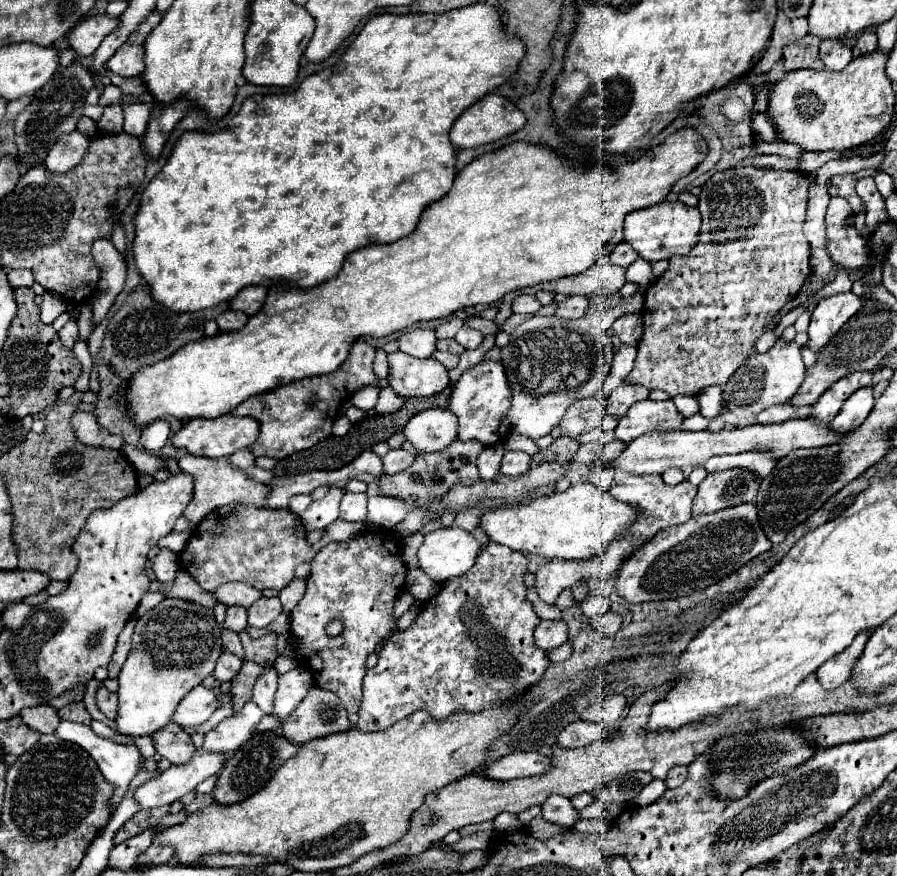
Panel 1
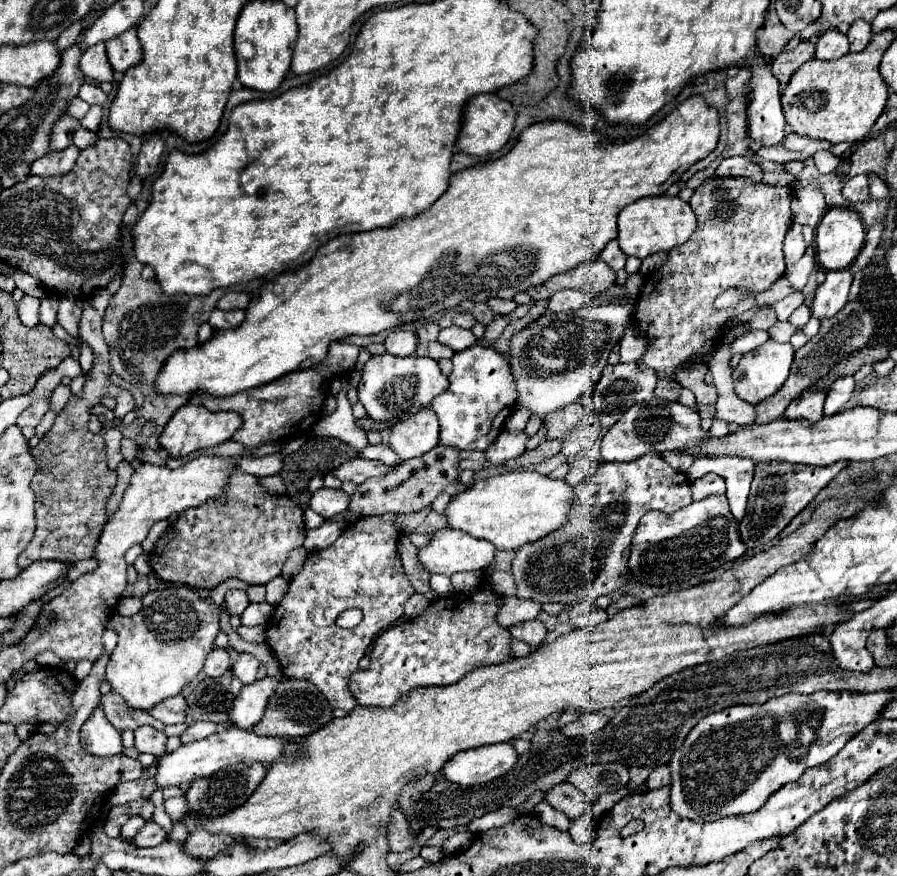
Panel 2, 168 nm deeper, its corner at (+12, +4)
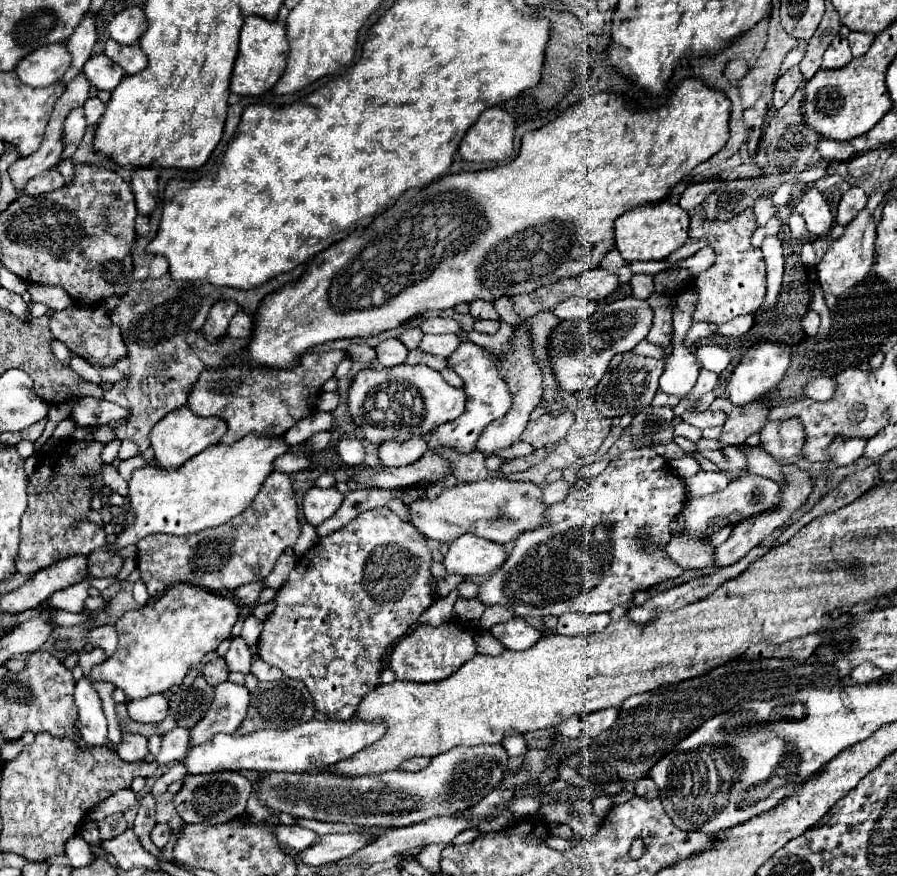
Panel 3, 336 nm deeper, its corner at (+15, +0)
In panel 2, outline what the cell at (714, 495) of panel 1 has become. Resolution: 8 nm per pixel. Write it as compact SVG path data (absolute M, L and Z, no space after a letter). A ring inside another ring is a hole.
M704 475L691 485L692 499L700 501L710 495L724 495L726 493L726 481L720 475Z

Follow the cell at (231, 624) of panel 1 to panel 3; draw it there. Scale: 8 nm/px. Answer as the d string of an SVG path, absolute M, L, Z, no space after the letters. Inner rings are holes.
M253 581L251 585L243 585L239 589L233 591L233 597L241 603L241 605L251 605L257 601L261 589L265 587L265 581Z

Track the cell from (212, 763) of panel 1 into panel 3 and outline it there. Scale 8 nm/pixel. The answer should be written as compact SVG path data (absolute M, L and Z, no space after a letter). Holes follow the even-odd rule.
M307 721L291 729L263 729L249 735L215 735L203 745L191 747L185 765L189 775L213 773L219 769L253 769L253 771L321 771L341 759L349 759L371 743L379 741L387 731L385 721Z

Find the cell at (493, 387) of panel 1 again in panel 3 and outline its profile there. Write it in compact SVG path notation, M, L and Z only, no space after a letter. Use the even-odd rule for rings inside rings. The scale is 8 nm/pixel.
M471 341L461 343L453 351L453 355L447 359L447 365L463 379L463 389L465 389L465 395L467 395L467 409L465 409L465 413L457 421L441 425L433 433L437 435L439 443L455 447L455 449L467 453L467 451L473 451L481 431L491 421L503 417L509 411L509 407L511 407L511 393L507 389L507 383L501 379L493 359L491 359L491 355L483 347L479 347L479 345L471 343Z

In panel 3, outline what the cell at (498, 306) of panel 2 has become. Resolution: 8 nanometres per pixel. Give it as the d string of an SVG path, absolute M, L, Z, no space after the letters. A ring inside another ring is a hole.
M473 301L469 313L471 313L475 319L499 319L493 303L489 303L489 301Z

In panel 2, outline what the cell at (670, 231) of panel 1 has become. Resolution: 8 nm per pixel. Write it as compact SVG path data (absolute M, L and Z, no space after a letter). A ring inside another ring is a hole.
M658 195L658 197L638 199L628 207L624 207L618 215L620 249L626 255L634 255L638 259L644 259L660 251L670 251L672 247L682 245L684 241L688 241L694 229L696 229L696 215L692 213L692 207L678 197Z

